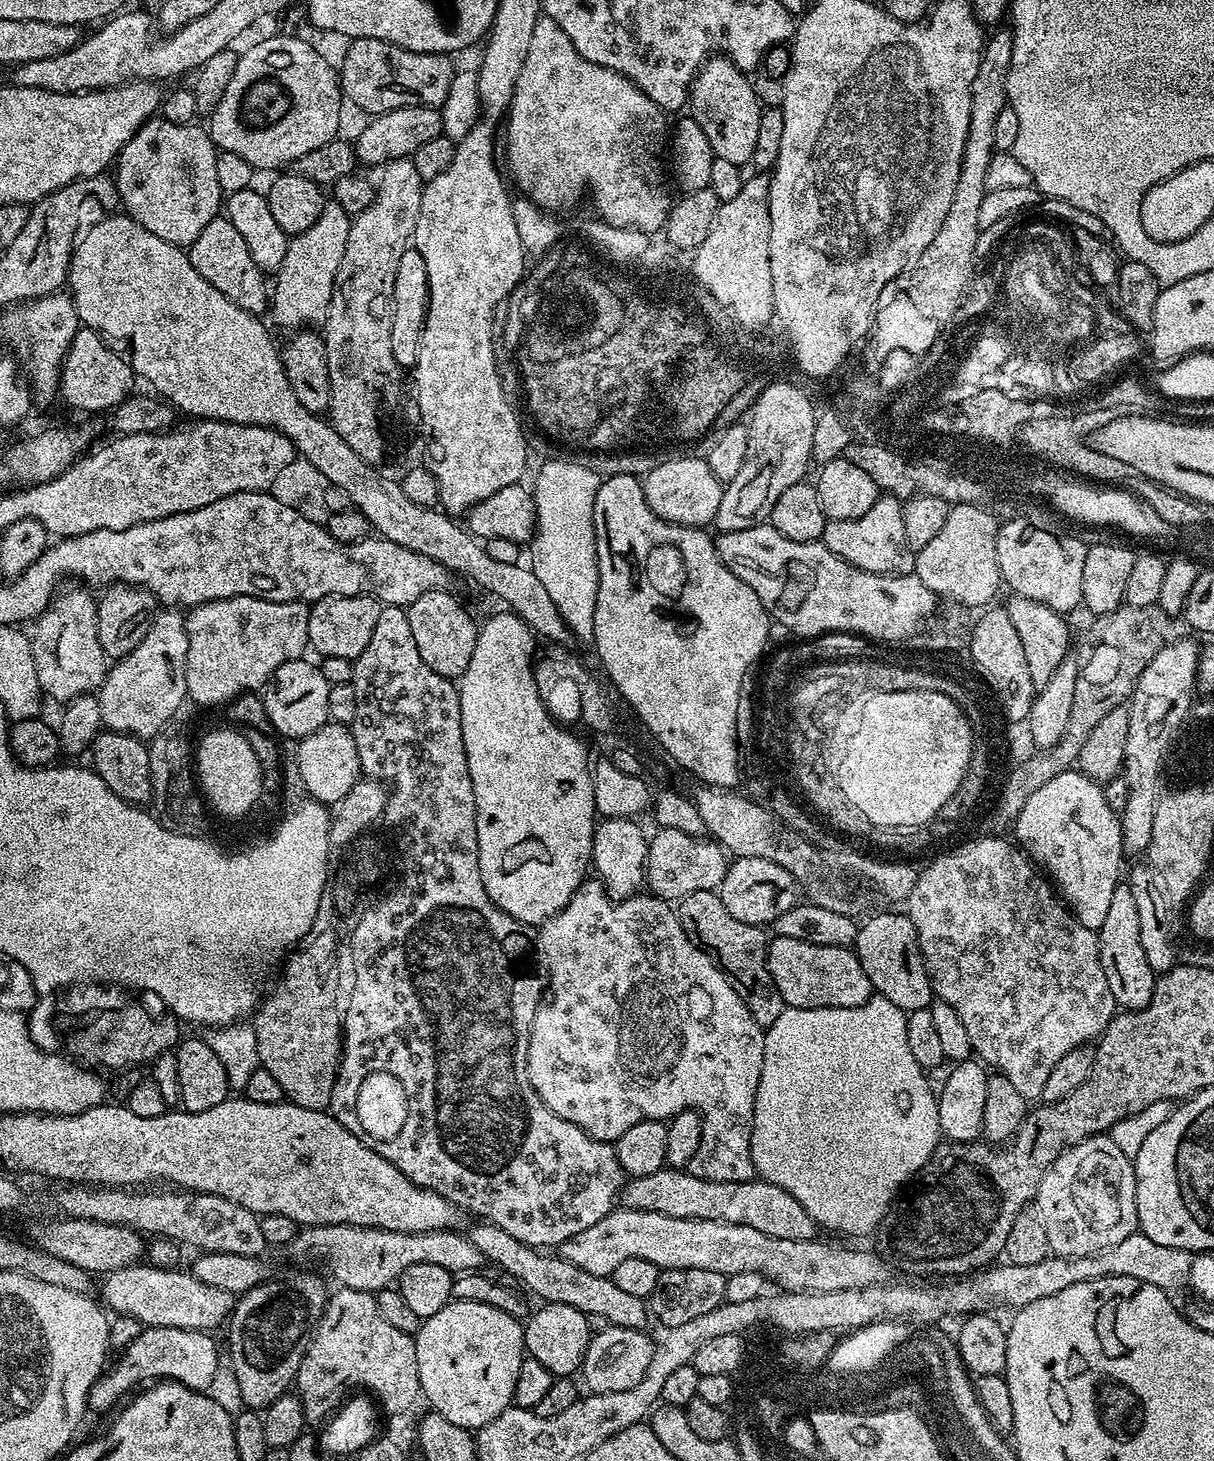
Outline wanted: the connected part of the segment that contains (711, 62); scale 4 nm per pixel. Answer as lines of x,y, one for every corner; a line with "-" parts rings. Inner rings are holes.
716,54
705,60
692,77
686,104
689,109
692,107
690,116
706,134
715,158
726,158
726,162
741,166
751,161
754,142
758,138
758,118
762,105
752,89
751,79
740,71
732,59

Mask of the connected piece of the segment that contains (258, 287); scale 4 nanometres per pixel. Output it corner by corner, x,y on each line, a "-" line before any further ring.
221,214
206,222
206,230
202,230
198,238
194,238
194,242
188,245
186,251
194,270
198,270
198,274
206,278
206,282
210,282
214,290
226,294
226,298
230,298
234,306
253,314
269,311
270,288
268,284
264,285
265,273
261,272
254,258
250,258
246,241
243,240
242,234
238,234
234,222
230,222
227,215

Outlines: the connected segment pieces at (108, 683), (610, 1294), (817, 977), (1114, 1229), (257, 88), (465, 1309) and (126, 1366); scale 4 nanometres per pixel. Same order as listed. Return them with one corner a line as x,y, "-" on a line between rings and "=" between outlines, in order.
176,610
157,611
152,625
148,627
146,638
128,656
119,657
116,664
107,669
104,683
98,689
102,725
109,732
130,732
133,736
151,738
157,736
186,704
188,687
186,686
186,654
188,653
188,635
184,625
185,617
=
476,1222
472,1232
470,1231
470,1239
474,1246
478,1246
478,1250
482,1250
482,1254
491,1263
493,1260
502,1271
509,1272
516,1280
521,1280
534,1295
541,1296
541,1301
549,1304
561,1304
562,1306
574,1306
574,1310
584,1313
585,1316
598,1314
601,1318
606,1318
613,1328
638,1328
644,1330
649,1327
647,1324
648,1320
650,1324
650,1308
645,1297
635,1296
621,1290
618,1286
614,1286
612,1279
607,1276
590,1274
590,1270
582,1270
578,1266
566,1262
558,1254
545,1254
543,1251
530,1248
527,1244
518,1242
518,1238
506,1234
506,1230
487,1222
=
773,935
768,941
768,969
789,1008
853,1008
865,1004
874,994
870,978
852,948
818,946
=
1111,1135
1088,1136
1073,1148
1067,1148
1048,1167
1036,1191
1034,1207
1042,1214
1042,1226
1046,1226
1049,1253
1058,1256
1094,1255
1137,1231
1136,1165
1129,1156
1122,1154
=
272,36
250,45
239,53
239,58
238,66
234,66
234,78
230,78
226,94
222,94
222,102
210,114
210,135
219,151
246,158
256,170
280,168
283,164
291,166
302,154
310,154
310,150
318,150
318,146
337,139
342,101
338,72
314,45
296,36
=
452,1300
438,1314
427,1317
420,1325
420,1331
414,1337
416,1341
416,1357
418,1358
418,1374
420,1375
420,1390
423,1399
429,1400
435,1411
441,1412
450,1422
469,1430
479,1430
489,1424
498,1414
502,1414
512,1404
514,1382
518,1382
518,1366
524,1361
526,1349
524,1346
524,1330
521,1321
515,1316
508,1316
502,1310
492,1308
489,1304
466,1302
465,1300
=
145,1327
144,1332
138,1334
138,1338
134,1338
134,1342
130,1342
127,1348
117,1355
120,1357
117,1358
116,1365
113,1368
111,1365
90,1386
88,1408
91,1411
108,1412
112,1407
115,1409
133,1390
149,1382
175,1380
188,1388
208,1390
215,1382
216,1371
220,1368
220,1352
208,1336
211,1335
207,1331
195,1328

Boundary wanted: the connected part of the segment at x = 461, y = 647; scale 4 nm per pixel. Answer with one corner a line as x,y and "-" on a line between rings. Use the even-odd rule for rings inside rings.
441,590
422,594
422,598
409,604
406,611
414,643
418,645
418,654
422,654
422,662
426,662
426,666
438,674
459,678
466,666
470,666
470,654
474,654
478,624
477,621
472,621
471,614
450,593
451,591

